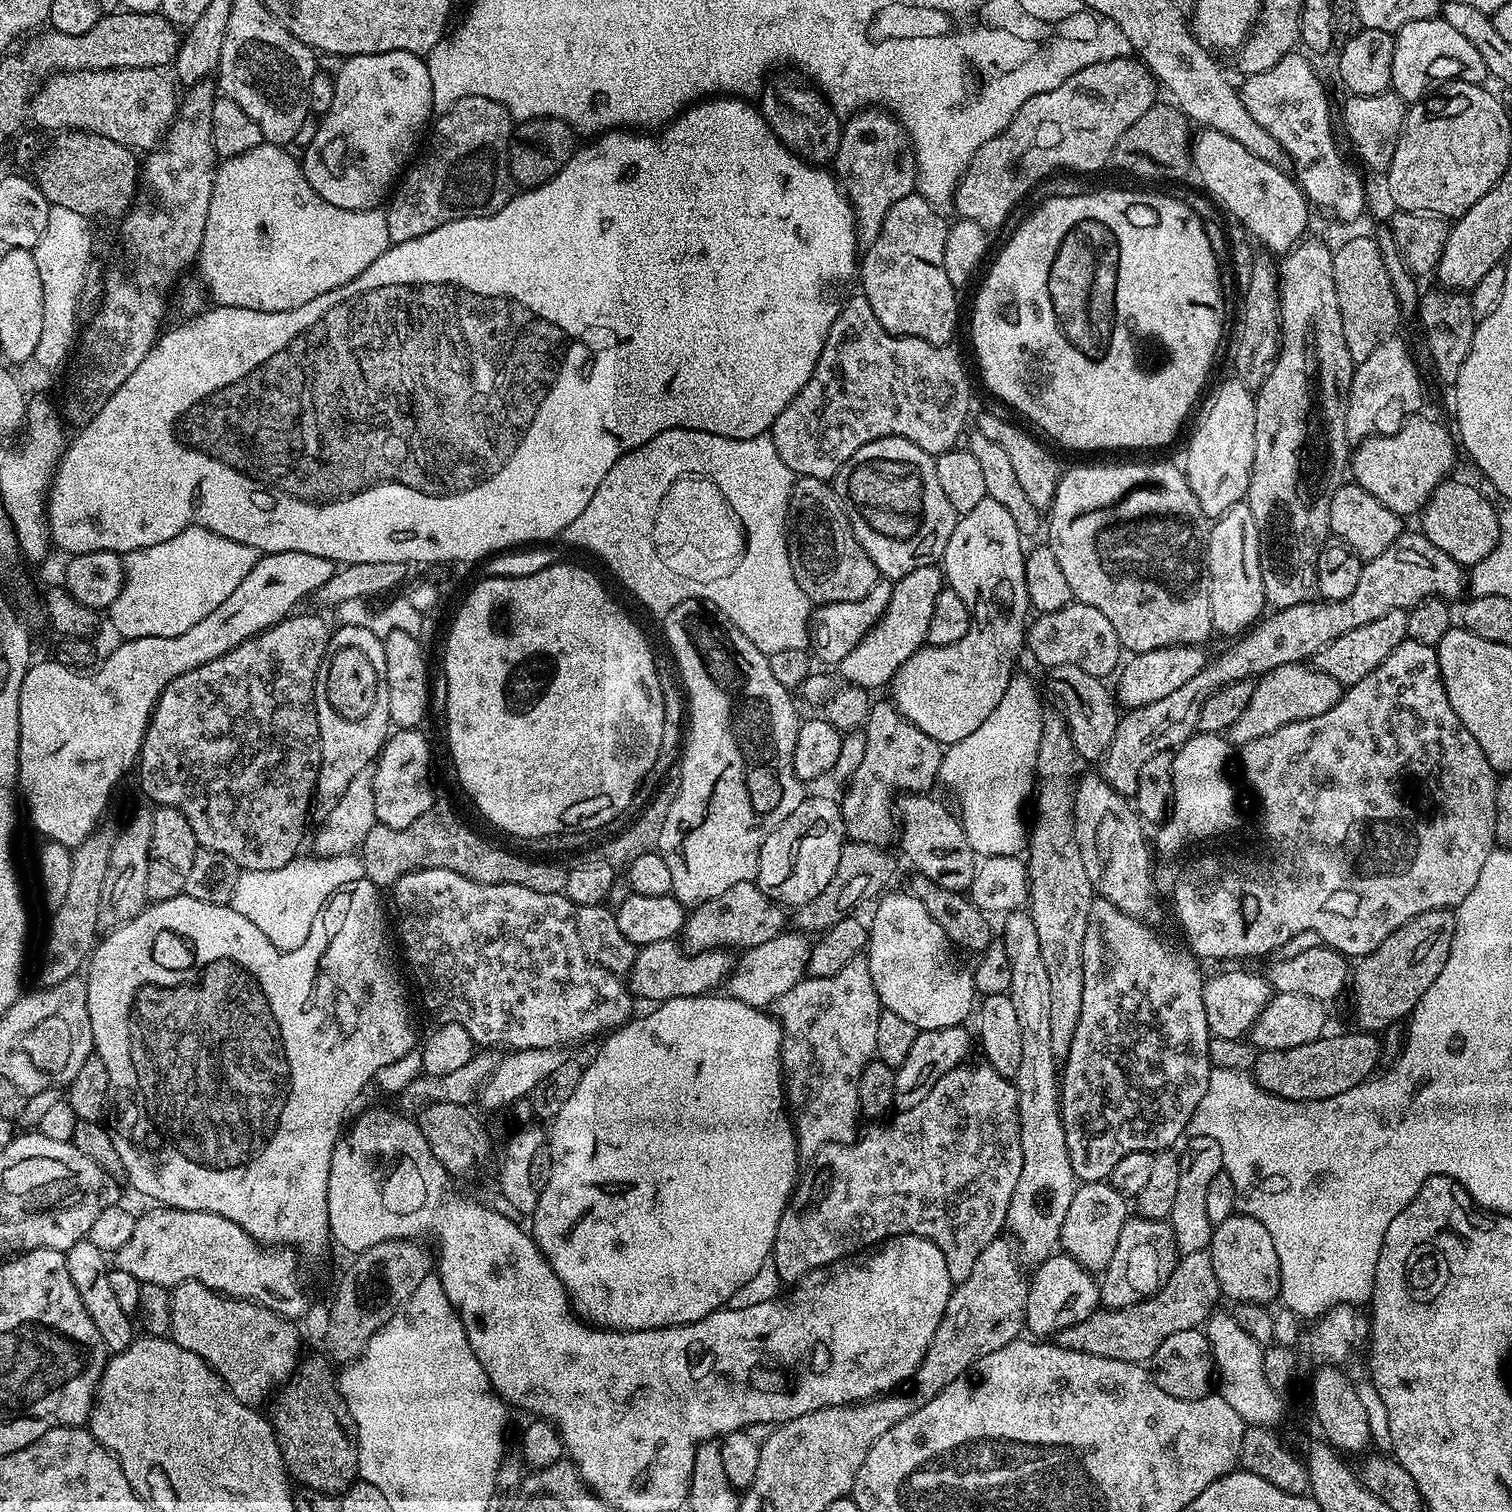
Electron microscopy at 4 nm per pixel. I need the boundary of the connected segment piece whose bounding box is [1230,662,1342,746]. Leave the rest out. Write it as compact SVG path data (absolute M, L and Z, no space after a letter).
M1304 662L1278 666L1256 680L1256 689L1249 704L1246 705L1246 710L1242 710L1238 722L1234 722L1231 726L1231 743L1243 746L1266 734L1274 734L1274 730L1290 722L1326 714L1330 706L1340 701L1341 695L1342 685L1334 678L1330 678L1330 674L1320 672L1314 666L1309 666Z

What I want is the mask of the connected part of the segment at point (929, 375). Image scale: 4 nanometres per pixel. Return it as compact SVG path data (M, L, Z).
M852 294L845 299L838 318L830 324L826 346L822 346L818 362L812 365L810 382L806 382L790 406L778 414L770 435L778 450L778 458L786 462L793 474L832 482L840 467L850 462L862 446L882 438L906 438L935 458L961 443L967 420L968 372L956 346L890 334L882 322L878 322L863 294Z

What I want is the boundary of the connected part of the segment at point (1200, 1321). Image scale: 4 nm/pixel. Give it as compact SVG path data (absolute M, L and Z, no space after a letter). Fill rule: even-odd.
M1211 1251L1186 1254L1177 1259L1176 1269L1155 1296L1126 1308L1097 1310L1090 1318L1056 1333L1054 1340L1061 1348L1094 1354L1098 1358L1144 1364L1155 1357L1158 1346L1162 1346L1170 1334L1207 1325L1209 1316L1217 1311L1219 1300L1222 1300L1222 1293L1218 1274L1214 1274Z

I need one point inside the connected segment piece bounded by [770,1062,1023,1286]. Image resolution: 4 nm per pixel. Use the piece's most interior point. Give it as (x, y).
(945, 1170)

